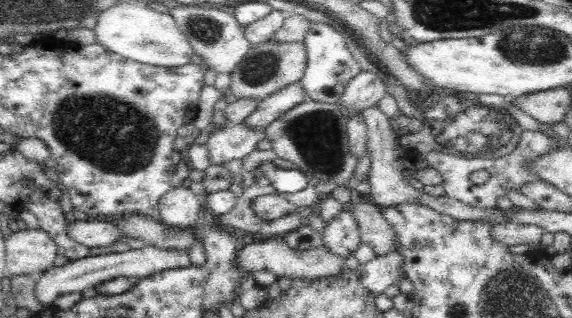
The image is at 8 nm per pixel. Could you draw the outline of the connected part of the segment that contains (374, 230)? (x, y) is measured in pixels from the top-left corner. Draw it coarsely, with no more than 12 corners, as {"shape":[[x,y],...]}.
{"shape":[[347,203],[360,241],[375,256],[393,252],[396,236],[371,203]]}

